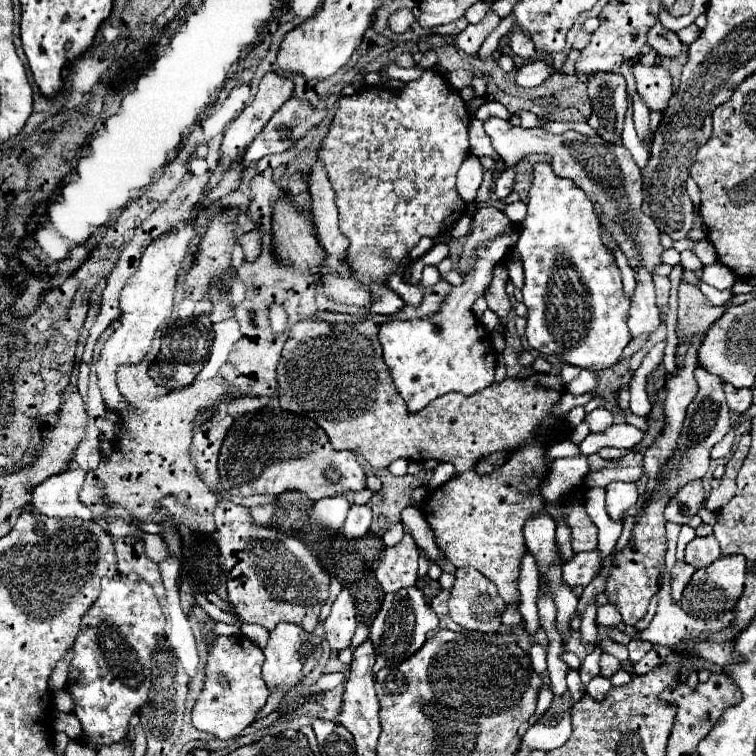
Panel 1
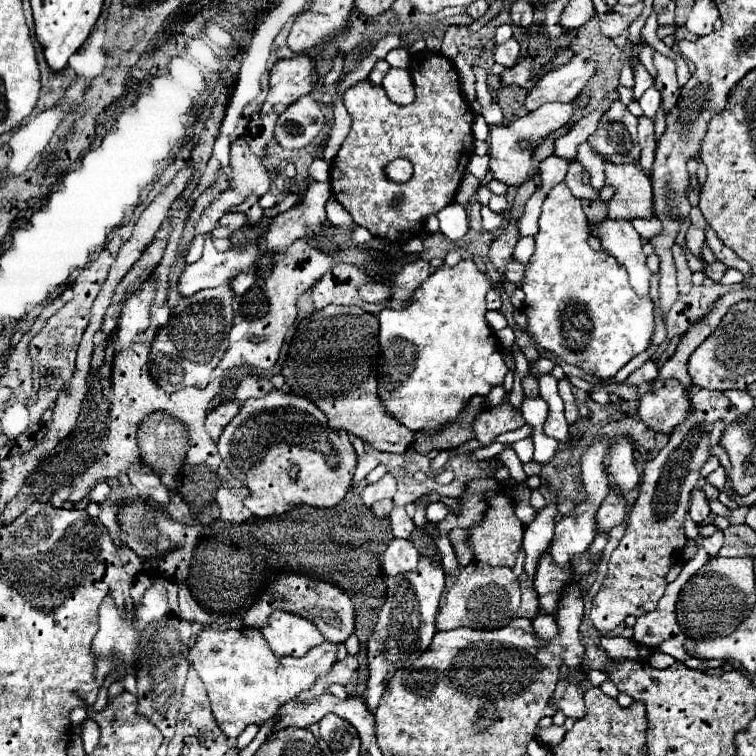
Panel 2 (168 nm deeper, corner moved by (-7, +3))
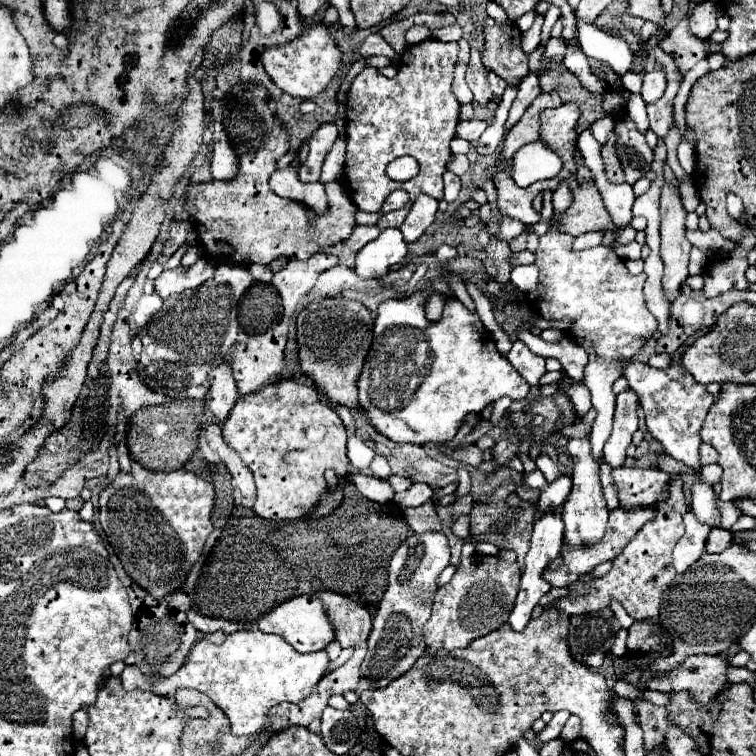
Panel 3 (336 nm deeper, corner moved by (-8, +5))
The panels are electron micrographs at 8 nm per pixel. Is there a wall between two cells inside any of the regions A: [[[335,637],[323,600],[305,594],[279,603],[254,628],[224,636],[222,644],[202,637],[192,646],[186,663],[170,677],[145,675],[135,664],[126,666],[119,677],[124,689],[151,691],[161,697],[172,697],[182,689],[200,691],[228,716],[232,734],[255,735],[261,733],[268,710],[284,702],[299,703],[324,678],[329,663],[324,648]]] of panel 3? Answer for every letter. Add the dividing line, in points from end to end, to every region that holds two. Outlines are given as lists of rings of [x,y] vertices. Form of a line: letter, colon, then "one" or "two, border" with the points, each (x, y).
A: two, border (254, 627), (263, 632), (278, 634), (299, 652), (323, 650)

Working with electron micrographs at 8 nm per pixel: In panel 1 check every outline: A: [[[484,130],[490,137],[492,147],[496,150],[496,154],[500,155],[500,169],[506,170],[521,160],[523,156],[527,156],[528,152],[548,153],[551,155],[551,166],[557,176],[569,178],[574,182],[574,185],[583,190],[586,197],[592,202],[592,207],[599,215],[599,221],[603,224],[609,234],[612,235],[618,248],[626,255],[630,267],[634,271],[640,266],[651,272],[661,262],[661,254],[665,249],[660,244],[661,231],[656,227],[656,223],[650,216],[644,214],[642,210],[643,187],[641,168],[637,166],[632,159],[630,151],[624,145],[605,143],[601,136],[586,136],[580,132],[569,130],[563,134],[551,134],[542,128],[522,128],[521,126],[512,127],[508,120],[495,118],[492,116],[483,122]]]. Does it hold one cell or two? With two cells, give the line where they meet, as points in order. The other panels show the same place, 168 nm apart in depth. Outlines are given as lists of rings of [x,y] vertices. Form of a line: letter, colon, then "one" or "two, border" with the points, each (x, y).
A: one

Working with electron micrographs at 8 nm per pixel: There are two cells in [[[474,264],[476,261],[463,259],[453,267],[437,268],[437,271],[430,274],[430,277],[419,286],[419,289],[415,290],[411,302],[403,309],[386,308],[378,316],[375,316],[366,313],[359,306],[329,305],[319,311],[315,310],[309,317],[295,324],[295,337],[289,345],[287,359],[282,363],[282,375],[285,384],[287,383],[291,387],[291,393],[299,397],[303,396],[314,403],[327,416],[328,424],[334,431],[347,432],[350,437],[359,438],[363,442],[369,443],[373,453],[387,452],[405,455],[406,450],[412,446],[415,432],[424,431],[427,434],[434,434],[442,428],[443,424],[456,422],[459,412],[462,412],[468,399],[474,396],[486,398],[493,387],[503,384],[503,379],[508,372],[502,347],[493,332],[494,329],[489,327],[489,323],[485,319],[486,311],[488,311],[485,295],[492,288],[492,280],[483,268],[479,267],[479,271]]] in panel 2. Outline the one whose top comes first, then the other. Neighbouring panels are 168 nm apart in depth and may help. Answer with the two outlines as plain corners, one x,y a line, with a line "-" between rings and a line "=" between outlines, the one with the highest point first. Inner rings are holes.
461,260
455,266
443,266
430,274
403,309
386,308
378,315
379,350
378,385
384,408
396,421
412,432
434,434
443,424
458,420
466,401
474,396
486,398
493,387
503,384
508,372
505,354
498,338
485,319
487,292
492,288
491,277
474,266
476,261
=
329,305
311,313
309,317
295,324
295,337
289,345
287,359
282,363
282,375
290,391
299,397
303,396
314,403
327,416
331,429
347,432
350,437
359,438
369,443
373,453
387,452
404,454
412,446
415,432
396,421
380,400
378,385
379,321
378,316
366,313
359,306

